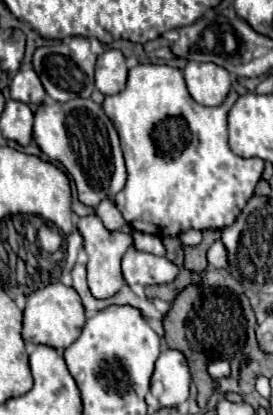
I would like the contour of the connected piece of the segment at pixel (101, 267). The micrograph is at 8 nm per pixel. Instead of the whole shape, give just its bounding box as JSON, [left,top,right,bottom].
[76,215,132,299]

